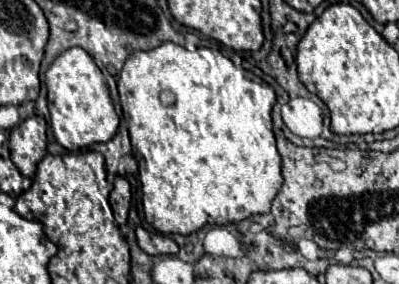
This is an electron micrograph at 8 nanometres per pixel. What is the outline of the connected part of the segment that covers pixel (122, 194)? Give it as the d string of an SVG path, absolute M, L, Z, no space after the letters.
M115 177L109 201L111 201L111 209L113 209L113 215L115 215L115 221L119 225L123 225L127 221L129 207L131 207L131 185L129 185L127 179Z

